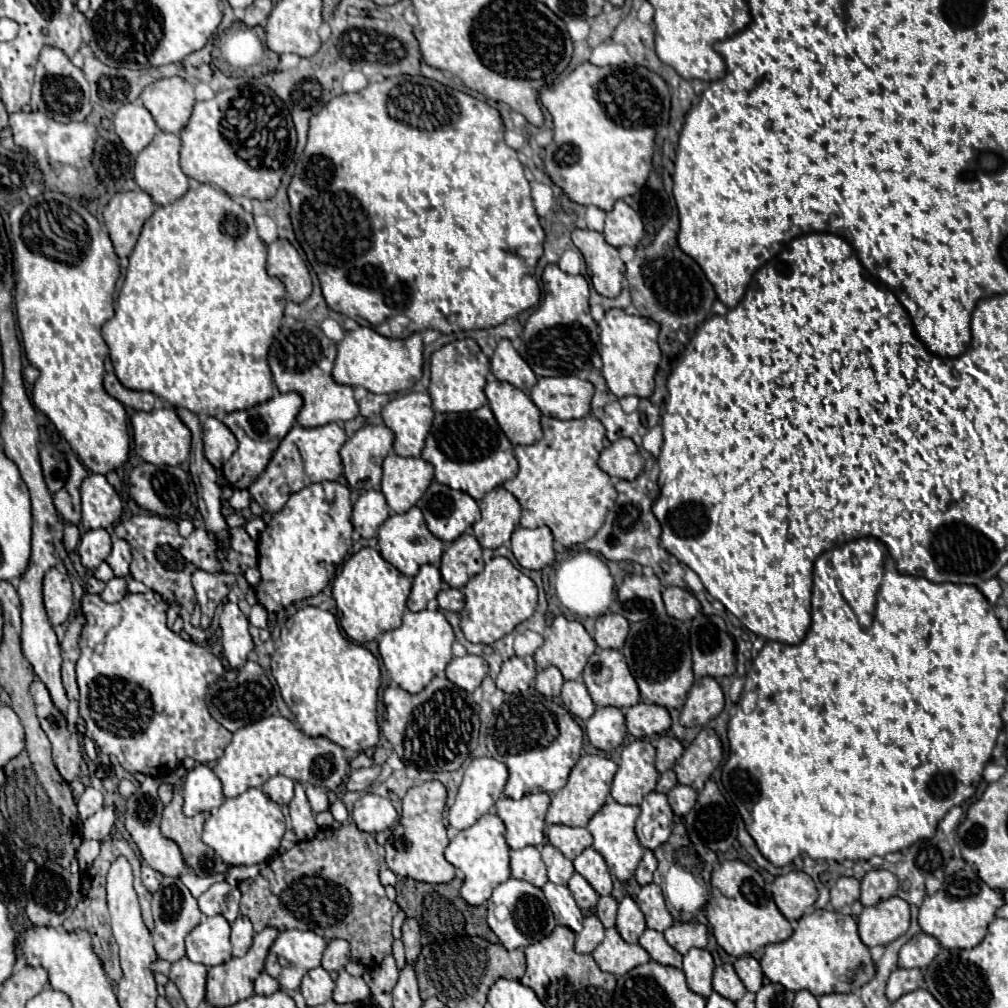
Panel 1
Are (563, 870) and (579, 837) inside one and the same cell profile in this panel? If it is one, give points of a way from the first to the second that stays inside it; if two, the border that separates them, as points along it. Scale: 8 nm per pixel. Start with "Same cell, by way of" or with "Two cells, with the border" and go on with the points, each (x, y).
Two cells, with the border (547, 840), (553, 846), (555, 846), (555, 848), (558, 848), (567, 858), (569, 858), (569, 860), (573, 861)

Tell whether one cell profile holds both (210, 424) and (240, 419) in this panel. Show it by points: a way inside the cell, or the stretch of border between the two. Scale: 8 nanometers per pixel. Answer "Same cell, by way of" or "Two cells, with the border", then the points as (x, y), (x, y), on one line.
Two cells, with the border (221, 468), (225, 462), (229, 461), (229, 458), (232, 458), (232, 455), (238, 448), (237, 438), (225, 426), (222, 419)

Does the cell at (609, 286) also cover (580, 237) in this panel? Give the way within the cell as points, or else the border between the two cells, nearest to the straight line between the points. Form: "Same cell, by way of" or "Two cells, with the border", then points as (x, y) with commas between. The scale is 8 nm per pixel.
Same cell, by way of (601, 259)

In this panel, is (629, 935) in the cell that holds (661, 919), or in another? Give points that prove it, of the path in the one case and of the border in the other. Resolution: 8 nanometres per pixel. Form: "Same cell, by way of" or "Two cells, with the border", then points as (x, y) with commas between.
Two cells, with the border (634, 896), (636, 901), (638, 902), (638, 905), (641, 907), (641, 910), (643, 911), (646, 920), (646, 928)

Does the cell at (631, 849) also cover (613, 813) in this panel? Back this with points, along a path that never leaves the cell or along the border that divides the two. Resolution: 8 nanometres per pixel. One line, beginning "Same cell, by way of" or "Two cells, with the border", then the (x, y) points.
Same cell, by way of (619, 833)

